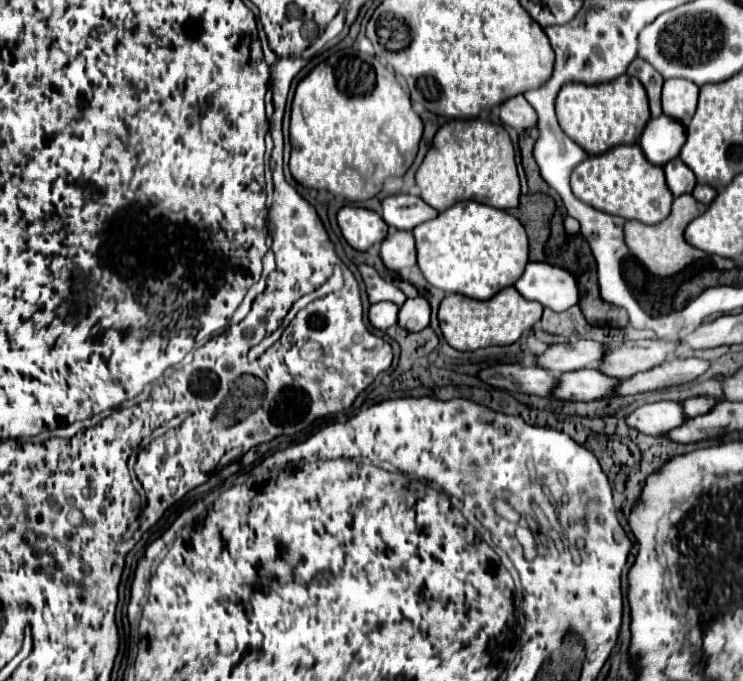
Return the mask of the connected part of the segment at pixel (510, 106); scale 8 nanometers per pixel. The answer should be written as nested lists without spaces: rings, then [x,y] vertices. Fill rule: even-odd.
[[[524,95],[510,97],[500,105],[500,119],[504,125],[514,129],[528,129],[536,125],[536,113],[532,105],[524,99]]]

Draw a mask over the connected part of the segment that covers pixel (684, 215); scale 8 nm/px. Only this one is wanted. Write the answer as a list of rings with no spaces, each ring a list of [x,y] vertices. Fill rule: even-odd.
[[[680,195],[674,199],[670,215],[664,221],[660,221],[658,225],[644,225],[640,221],[626,221],[626,225],[624,225],[626,245],[654,275],[660,275],[660,277],[674,275],[674,273],[682,271],[688,263],[692,263],[696,259],[704,259],[704,255],[706,255],[704,251],[700,251],[684,241],[684,229],[688,227],[688,223],[692,219],[696,219],[704,211],[706,211],[704,203],[698,203],[692,195]]]

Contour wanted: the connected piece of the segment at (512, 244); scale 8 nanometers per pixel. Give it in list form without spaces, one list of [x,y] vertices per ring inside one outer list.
[[[460,201],[442,211],[438,217],[418,225],[412,233],[416,237],[418,267],[424,279],[446,293],[460,293],[472,299],[490,299],[504,287],[514,285],[528,263],[528,239],[520,221],[500,209],[476,201]]]

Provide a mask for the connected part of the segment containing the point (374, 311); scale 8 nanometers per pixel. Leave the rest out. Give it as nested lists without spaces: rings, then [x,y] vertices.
[[[390,301],[374,303],[374,305],[370,307],[370,323],[372,323],[376,329],[386,331],[388,327],[396,325],[396,321],[398,321],[398,311],[400,311],[400,307],[398,307],[396,303],[390,303]]]

